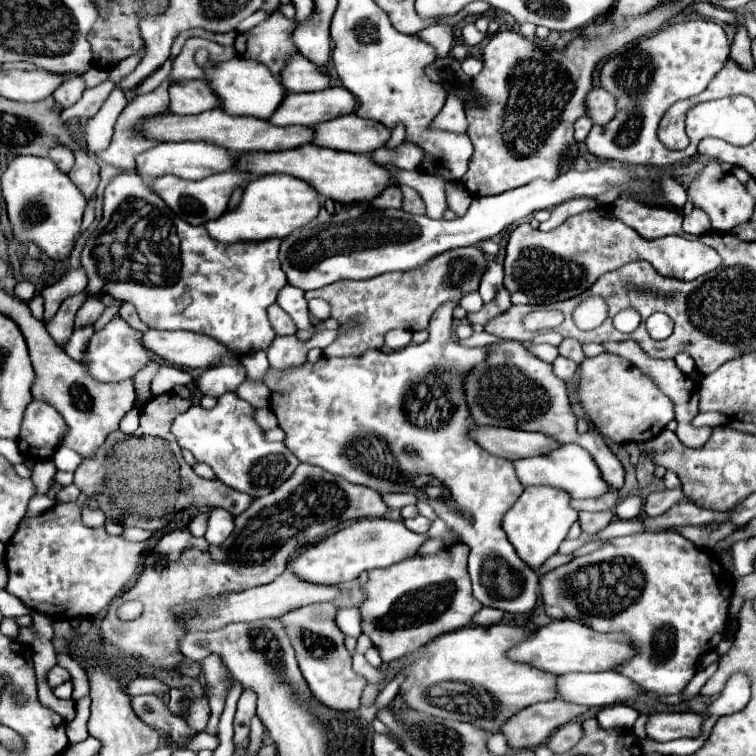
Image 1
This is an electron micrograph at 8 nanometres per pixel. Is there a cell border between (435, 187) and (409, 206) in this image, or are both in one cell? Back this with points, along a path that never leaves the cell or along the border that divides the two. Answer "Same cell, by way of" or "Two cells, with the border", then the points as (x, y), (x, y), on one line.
Two cells, with the border (399, 184), (404, 184), (405, 186), (412, 187), (413, 190), (416, 190), (421, 195), (421, 198), (424, 200), (426, 206), (426, 214)

